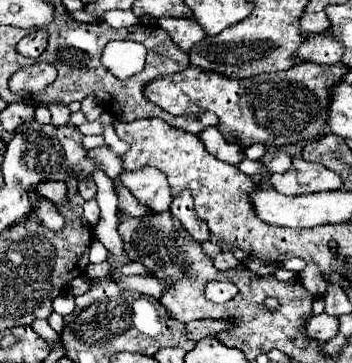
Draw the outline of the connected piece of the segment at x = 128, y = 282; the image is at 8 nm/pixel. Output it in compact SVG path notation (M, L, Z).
M125 276L117 282L123 290L133 290L133 292L141 292L141 294L147 294L147 296L153 296L153 298L159 298L165 284L157 278L151 278L151 276Z

